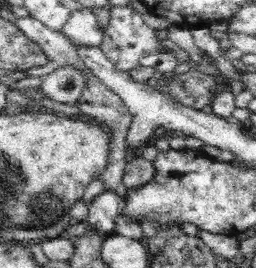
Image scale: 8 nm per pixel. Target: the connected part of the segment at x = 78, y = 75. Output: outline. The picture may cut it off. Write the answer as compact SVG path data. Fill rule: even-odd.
M64 65L64 67L56 67L52 73L48 73L48 75L42 77L40 91L44 92L46 99L54 99L54 101L69 103L74 106L78 99L80 99L86 82L85 73L81 69L77 69L77 67L74 69L71 65Z

